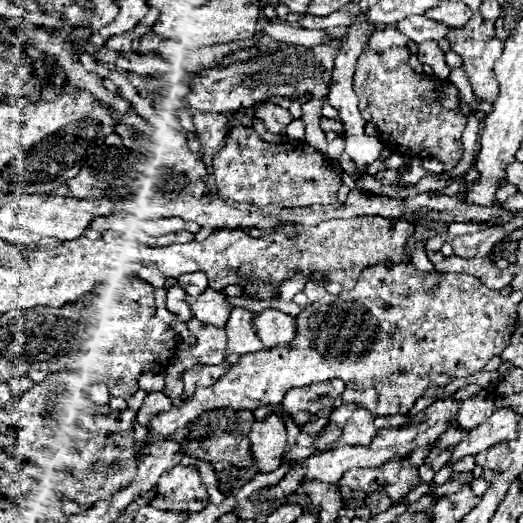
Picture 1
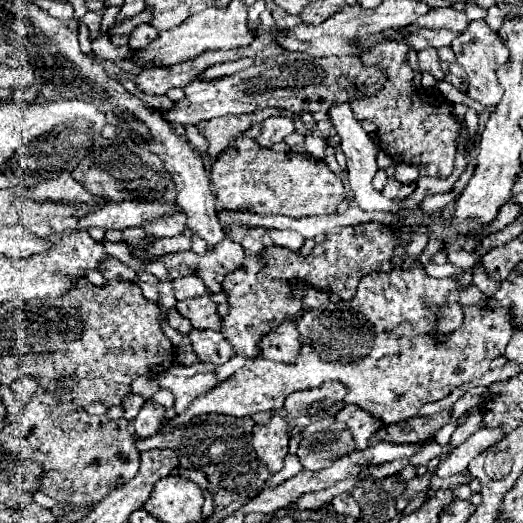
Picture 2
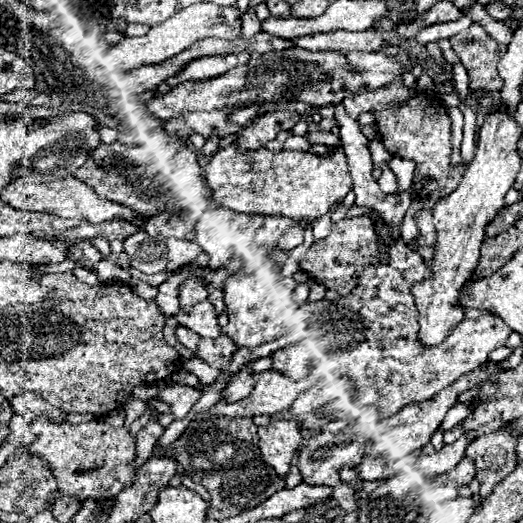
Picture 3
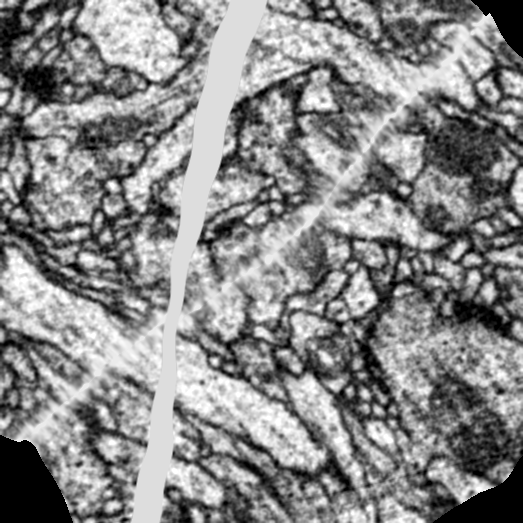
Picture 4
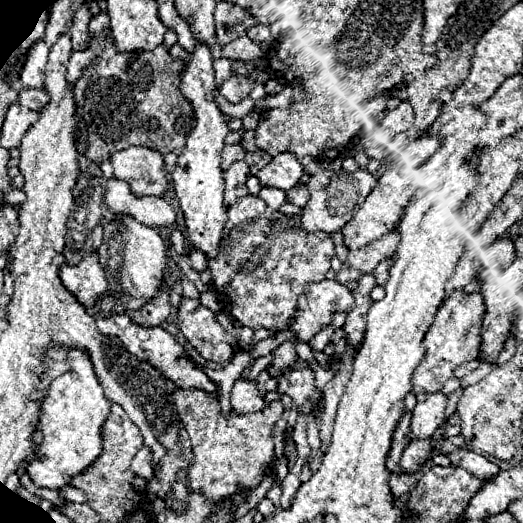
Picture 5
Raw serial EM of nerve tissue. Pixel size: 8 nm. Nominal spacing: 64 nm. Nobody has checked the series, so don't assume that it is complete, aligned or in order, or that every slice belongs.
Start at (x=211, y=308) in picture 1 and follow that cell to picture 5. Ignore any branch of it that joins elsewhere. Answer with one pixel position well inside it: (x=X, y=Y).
(x=283, y=170)

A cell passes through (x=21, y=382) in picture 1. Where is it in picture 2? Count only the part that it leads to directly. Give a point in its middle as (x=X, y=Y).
(x=23, y=390)

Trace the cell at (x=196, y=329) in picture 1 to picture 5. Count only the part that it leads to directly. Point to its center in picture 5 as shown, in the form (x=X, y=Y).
(x=235, y=177)

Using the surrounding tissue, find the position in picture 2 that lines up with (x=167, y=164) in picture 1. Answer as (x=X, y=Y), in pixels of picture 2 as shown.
(x=169, y=172)

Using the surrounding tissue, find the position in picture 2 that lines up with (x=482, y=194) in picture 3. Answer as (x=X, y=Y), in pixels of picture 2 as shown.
(x=486, y=201)

